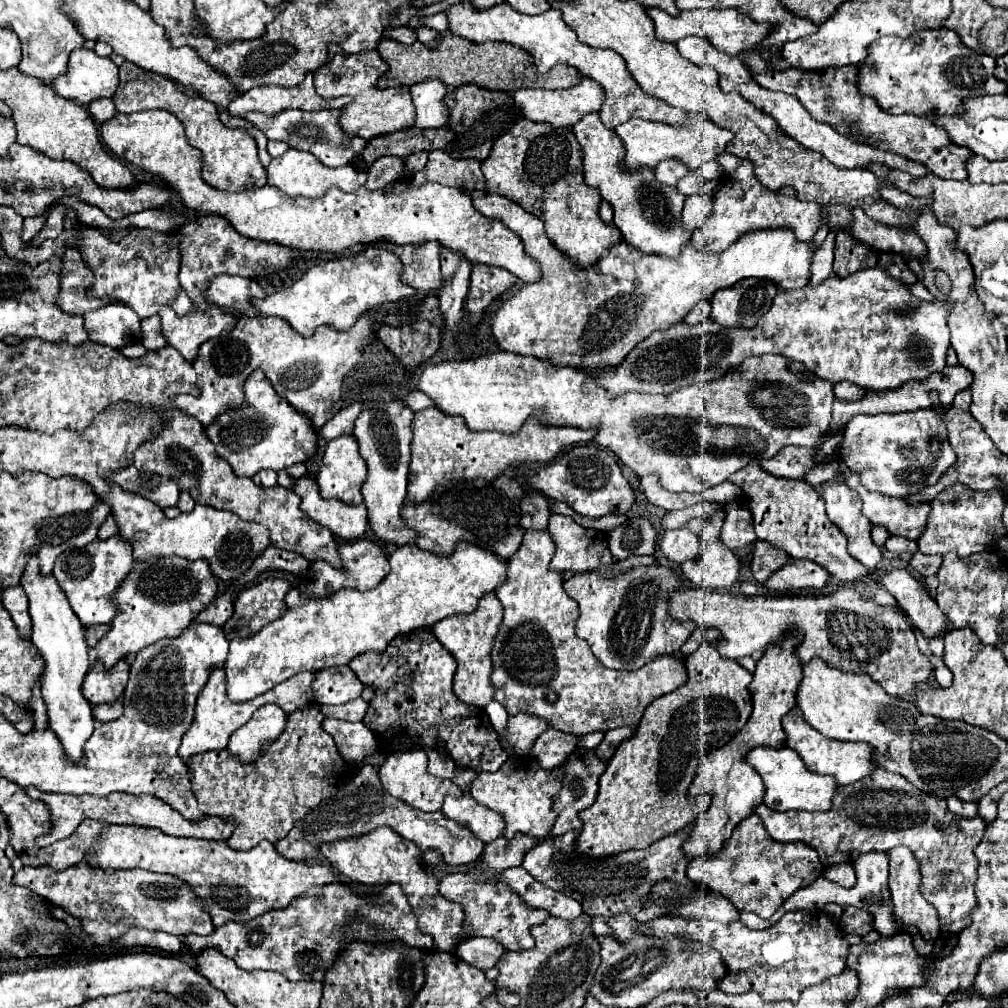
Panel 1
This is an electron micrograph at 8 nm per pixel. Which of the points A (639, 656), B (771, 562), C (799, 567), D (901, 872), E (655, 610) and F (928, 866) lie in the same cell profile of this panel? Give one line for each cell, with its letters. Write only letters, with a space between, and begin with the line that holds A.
A E
B
C
D
F

